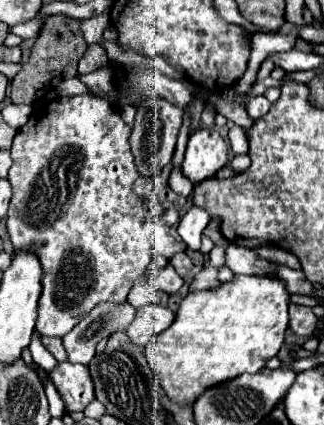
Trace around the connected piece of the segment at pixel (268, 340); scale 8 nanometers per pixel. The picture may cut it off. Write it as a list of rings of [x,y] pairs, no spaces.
[[[233,275],[231,281],[219,283],[217,287],[191,291],[181,301],[175,323],[161,335],[153,337],[153,341],[147,345],[147,361],[159,377],[161,387],[173,401],[193,403],[205,387],[233,379],[241,373],[257,373],[271,357],[279,353],[289,327],[289,305],[291,293],[275,275]]]

